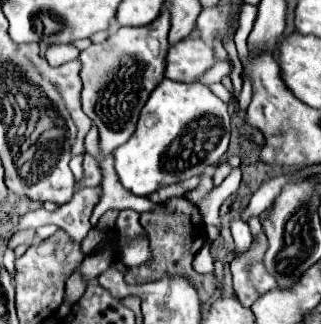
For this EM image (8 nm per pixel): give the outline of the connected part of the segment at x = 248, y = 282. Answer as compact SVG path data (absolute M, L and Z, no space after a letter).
M261 232L247 252L239 254L231 262L233 288L243 306L253 306L265 292L277 286L277 278L263 264L267 250L267 236Z

